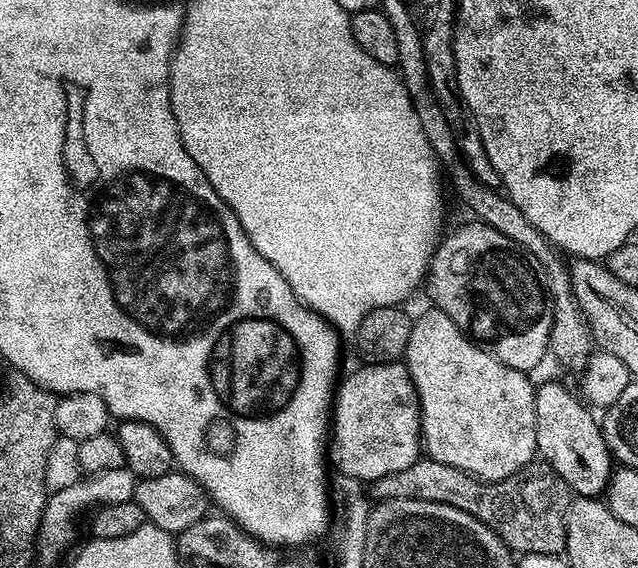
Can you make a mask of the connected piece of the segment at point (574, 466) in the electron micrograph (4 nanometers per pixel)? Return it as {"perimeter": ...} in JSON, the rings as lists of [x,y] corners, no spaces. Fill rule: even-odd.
{"perimeter":[[[547,381],[535,390],[535,430],[537,431],[537,453],[546,464],[550,465],[561,479],[565,479],[572,494],[581,497],[598,498],[607,488],[613,472],[611,450],[607,448],[600,422],[596,414],[578,396],[575,397],[559,381]]]}

